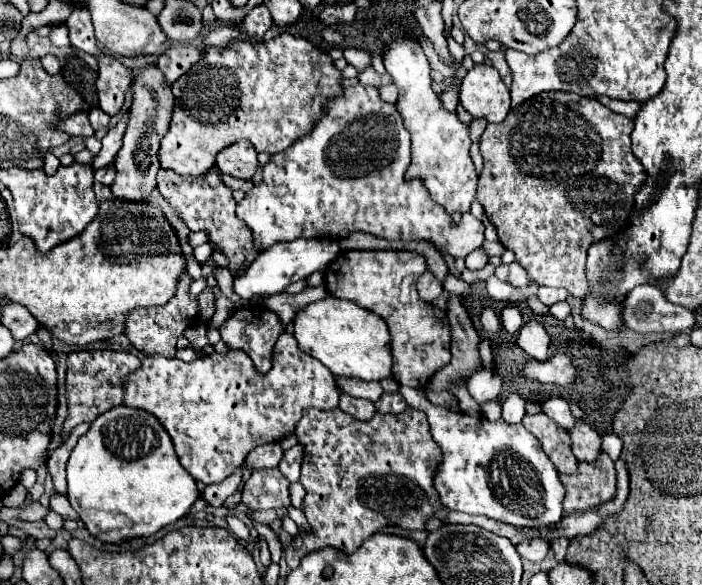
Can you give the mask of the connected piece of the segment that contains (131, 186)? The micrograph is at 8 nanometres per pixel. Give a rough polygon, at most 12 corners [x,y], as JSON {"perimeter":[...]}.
{"perimeter":[[156,64],[132,82],[114,200],[150,200],[174,110]]}

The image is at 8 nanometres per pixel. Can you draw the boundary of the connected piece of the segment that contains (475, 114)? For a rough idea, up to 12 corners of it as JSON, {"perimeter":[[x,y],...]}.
{"perimeter":[[494,66],[464,76],[460,102],[472,118],[498,124],[510,90]]}

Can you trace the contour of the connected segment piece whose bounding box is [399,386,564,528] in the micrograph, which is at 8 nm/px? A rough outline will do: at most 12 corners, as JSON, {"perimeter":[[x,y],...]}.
{"perimeter":[[424,410],[448,510],[516,528],[562,520],[564,486],[522,424]]}

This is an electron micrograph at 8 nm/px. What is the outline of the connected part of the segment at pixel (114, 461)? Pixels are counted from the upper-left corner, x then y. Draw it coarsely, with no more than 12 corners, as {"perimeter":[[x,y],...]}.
{"perimeter":[[112,408],[72,450],[70,504],[104,544],[200,496],[148,412]]}

